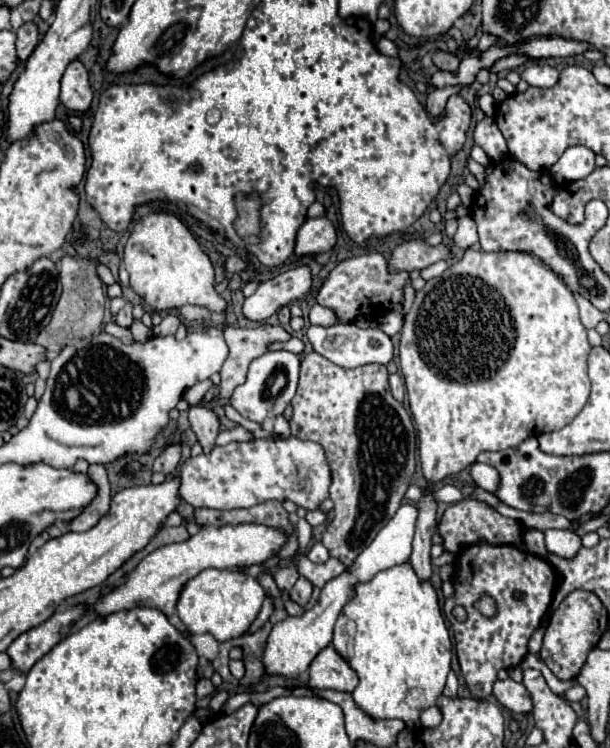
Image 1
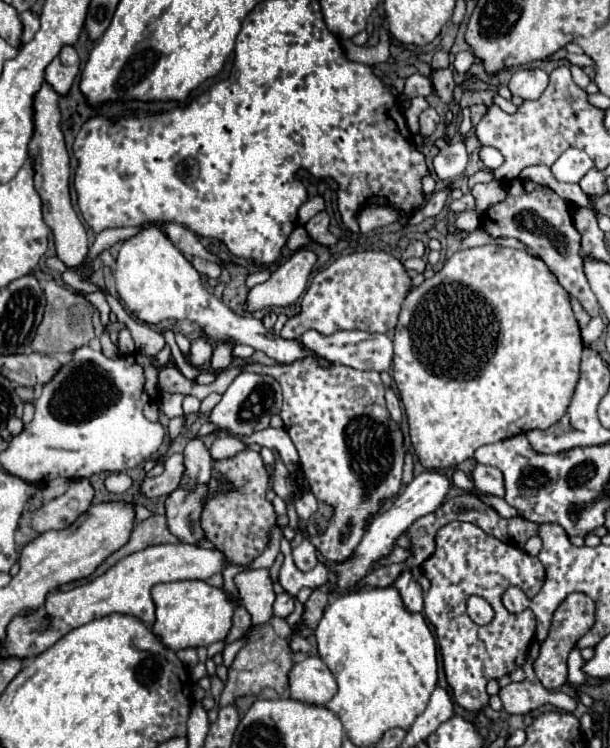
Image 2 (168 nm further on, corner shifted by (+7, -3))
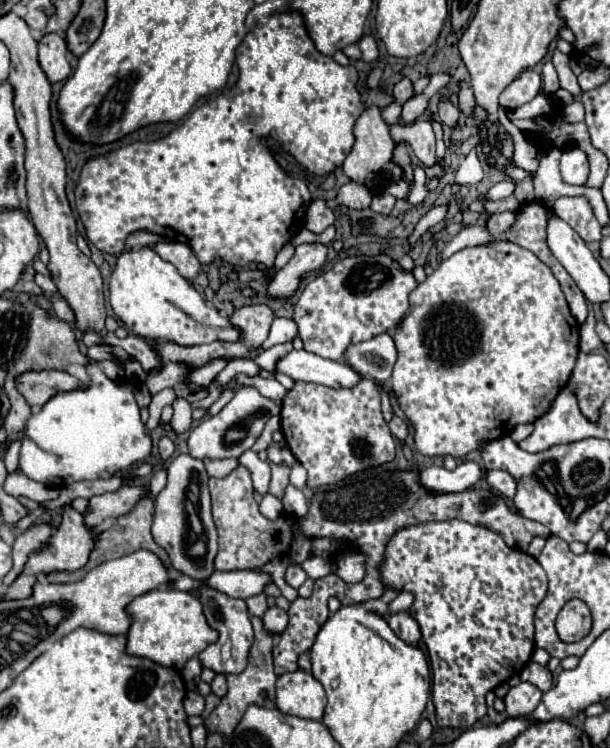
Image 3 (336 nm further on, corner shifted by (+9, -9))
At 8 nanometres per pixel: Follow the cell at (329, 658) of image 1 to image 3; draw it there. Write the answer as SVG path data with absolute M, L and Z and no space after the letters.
M294 671L284 673L276 681L276 707L282 713L302 719L322 719L326 707L324 687L312 673Z

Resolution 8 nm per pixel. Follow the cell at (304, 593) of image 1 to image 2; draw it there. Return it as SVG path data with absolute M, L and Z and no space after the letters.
M280 593L274 601L274 617L288 617L294 611L294 595Z

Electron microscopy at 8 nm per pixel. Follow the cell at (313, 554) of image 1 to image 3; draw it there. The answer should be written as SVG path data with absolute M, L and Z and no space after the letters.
M292 565L292 567L286 569L286 583L292 585L294 589L298 589L298 587L306 581L306 577L308 577L308 575L306 575L300 567L296 567L296 565Z

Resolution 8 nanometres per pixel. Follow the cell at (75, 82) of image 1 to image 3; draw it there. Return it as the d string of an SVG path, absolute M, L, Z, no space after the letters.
M44 33L38 39L38 61L50 83L64 81L70 75L66 53L66 41L60 33Z

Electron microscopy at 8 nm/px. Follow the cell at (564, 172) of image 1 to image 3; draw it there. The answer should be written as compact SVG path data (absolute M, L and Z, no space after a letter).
M580 147L562 149L560 159L562 179L570 185L584 185L588 179L588 157Z

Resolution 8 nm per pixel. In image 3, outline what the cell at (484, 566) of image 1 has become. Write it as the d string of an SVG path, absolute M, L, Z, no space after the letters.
M450 519L450 521L432 521L432 523L418 523L412 527L404 527L400 531L396 531L390 541L386 543L384 549L384 561L380 565L380 581L384 583L384 589L396 589L396 591L408 591L414 595L414 603L408 611L412 611L412 617L418 621L420 625L420 633L422 633L422 641L428 649L428 659L430 659L430 669L432 669L432 703L436 709L436 721L440 727L454 727L454 729L468 729L472 727L480 717L486 715L486 693L496 689L498 685L506 683L512 675L520 673L524 669L524 665L530 661L532 651L534 651L534 613L536 607L540 605L540 601L544 599L546 591L548 591L548 581L546 581L546 573L540 567L540 563L518 549L512 549L504 543L504 539L490 531L488 527L482 525L472 525L460 519Z

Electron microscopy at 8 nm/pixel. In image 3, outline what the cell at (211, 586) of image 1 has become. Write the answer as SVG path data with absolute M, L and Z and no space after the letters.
M158 587L132 599L126 607L126 613L132 619L132 625L126 633L128 655L152 659L162 667L182 669L190 657L198 655L208 643L214 643L218 639L218 633L208 627L202 615L202 605L198 597L192 593Z

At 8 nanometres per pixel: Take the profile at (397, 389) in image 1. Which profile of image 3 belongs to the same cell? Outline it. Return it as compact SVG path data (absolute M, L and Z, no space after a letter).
M392 417L392 421L390 421L390 431L392 431L392 435L396 437L396 439L406 439L406 435L408 435L408 425L400 419L400 417Z

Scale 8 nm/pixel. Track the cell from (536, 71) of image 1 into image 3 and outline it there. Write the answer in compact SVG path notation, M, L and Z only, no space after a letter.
M526 69L522 71L500 95L500 107L504 109L518 109L524 103L532 101L538 93L540 93L540 85L542 85L542 77L534 71L534 69Z

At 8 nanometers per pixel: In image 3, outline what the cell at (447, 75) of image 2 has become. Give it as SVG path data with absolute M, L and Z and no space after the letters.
M444 99L444 101L440 103L440 107L438 107L438 115L440 115L440 121L442 121L446 127L454 129L454 127L458 125L458 119L460 119L460 109L458 109L456 105L452 105L448 99Z

